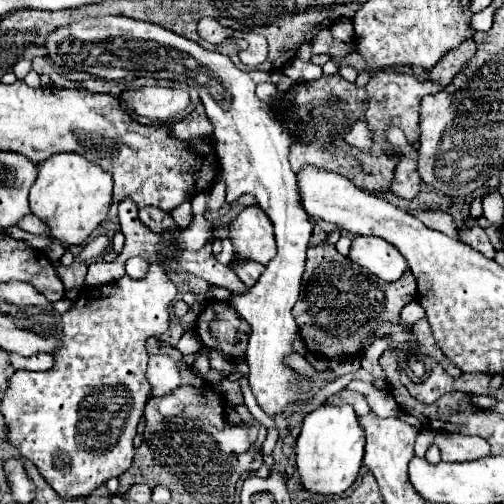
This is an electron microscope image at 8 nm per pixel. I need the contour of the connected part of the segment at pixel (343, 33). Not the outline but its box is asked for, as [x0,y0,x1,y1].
[332,18,352,42]

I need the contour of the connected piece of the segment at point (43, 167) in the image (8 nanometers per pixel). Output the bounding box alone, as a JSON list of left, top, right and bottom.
[32,152,112,244]

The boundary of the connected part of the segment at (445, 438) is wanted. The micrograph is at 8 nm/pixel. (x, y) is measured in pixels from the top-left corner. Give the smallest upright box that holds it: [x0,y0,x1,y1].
[434,434,490,462]

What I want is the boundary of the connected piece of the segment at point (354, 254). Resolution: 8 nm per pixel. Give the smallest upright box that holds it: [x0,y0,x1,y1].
[348,236,408,282]

